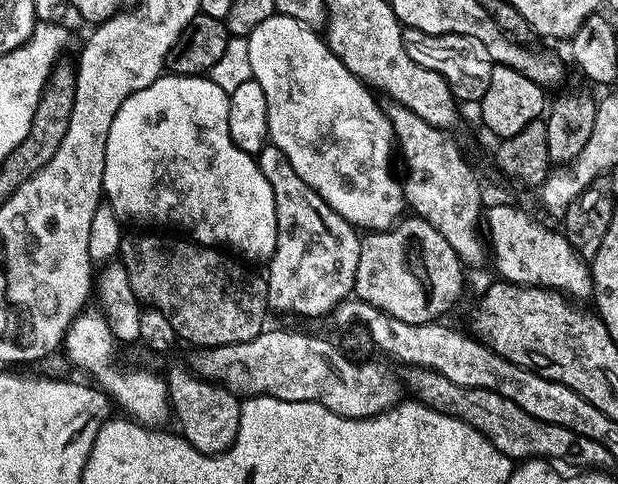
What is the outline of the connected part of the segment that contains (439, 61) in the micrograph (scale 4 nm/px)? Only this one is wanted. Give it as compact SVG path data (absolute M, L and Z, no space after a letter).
M410 27L403 31L402 40L414 62L421 68L432 69L447 79L455 99L476 104L487 93L495 64L480 42L464 35L429 35L425 29L416 30Z

